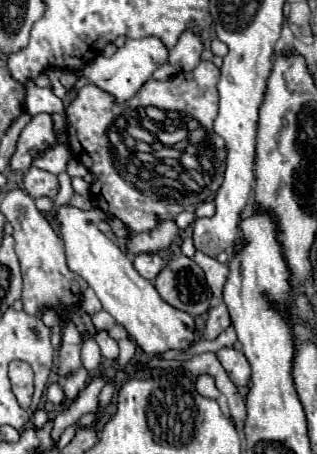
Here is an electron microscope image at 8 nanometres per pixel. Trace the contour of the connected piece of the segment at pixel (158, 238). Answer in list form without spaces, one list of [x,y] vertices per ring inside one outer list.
[[[159,217],[159,225],[155,229],[133,235],[133,239],[127,241],[127,247],[129,247],[131,255],[157,253],[157,251],[167,249],[175,241],[177,235],[179,235],[177,223],[173,219],[161,219]]]

